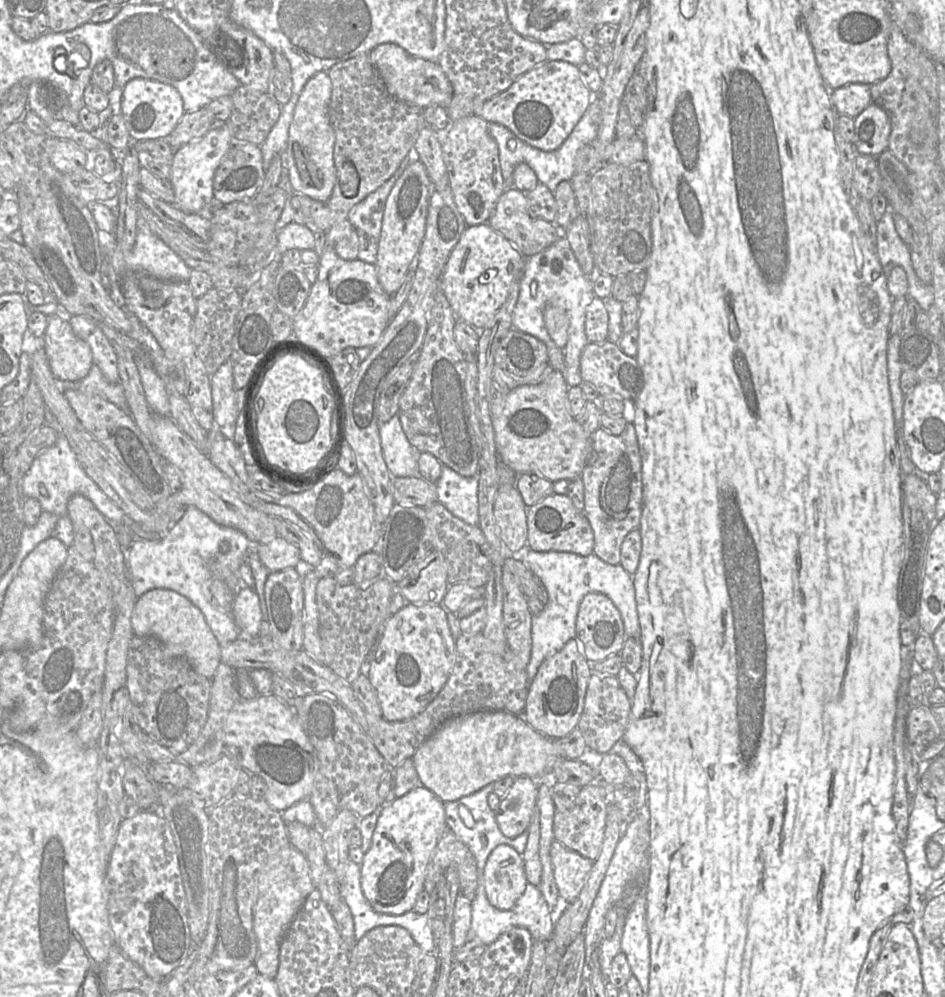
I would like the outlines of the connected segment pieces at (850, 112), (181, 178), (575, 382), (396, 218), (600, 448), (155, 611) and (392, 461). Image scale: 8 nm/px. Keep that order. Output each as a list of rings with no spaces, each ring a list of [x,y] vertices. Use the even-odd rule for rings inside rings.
[[[851,83],[831,90],[830,99],[838,114],[857,117],[872,103],[869,84]]]
[[[226,123],[210,129],[203,137],[180,147],[173,154],[170,181],[174,190],[175,204],[185,213],[202,213],[214,201],[214,174],[234,140]]]
[[[563,234],[548,248],[525,258],[519,297],[513,311],[512,327],[544,342],[548,352],[548,363],[552,368],[563,371],[569,387],[580,386],[583,383],[580,358],[589,343],[585,333],[586,310],[595,297],[593,278],[583,273],[569,241]],[[550,301],[563,301],[569,318],[568,341],[563,350],[555,344],[545,327],[544,310]]]
[[[418,159],[405,168],[387,197],[375,266],[378,281],[389,296],[400,288],[413,257],[419,252],[433,191],[434,184],[424,164]]]
[[[627,423],[621,435],[614,436],[598,428],[591,436],[591,453],[582,473],[584,485],[584,515],[594,532],[594,554],[608,564],[621,562],[622,543],[632,530],[640,527],[643,511],[642,459],[634,423]]]
[[[152,589],[137,598],[131,625],[136,636],[157,638],[170,655],[184,658],[198,674],[210,680],[222,662],[222,647],[201,610],[188,598],[173,590]]]
[[[398,415],[393,416],[388,422],[379,426],[381,449],[387,469],[393,478],[419,476],[417,460],[420,452],[408,441]]]

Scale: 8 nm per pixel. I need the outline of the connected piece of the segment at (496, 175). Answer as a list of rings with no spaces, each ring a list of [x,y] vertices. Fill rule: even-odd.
[[[470,115],[450,123],[442,135],[443,159],[454,202],[467,226],[488,223],[497,201],[505,191],[499,149],[489,133],[489,122]]]

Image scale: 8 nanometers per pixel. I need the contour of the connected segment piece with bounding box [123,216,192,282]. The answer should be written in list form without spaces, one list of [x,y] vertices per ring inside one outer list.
[[[139,216],[137,228],[133,249],[123,253],[126,269],[144,271],[164,281],[188,282],[192,269]]]

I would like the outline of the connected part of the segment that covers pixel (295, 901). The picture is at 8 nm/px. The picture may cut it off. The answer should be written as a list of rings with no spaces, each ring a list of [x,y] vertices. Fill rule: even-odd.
[[[292,846],[282,850],[261,871],[253,918],[253,929],[258,944],[255,965],[259,974],[272,979],[276,977],[281,942],[304,901],[315,889],[306,855]]]

